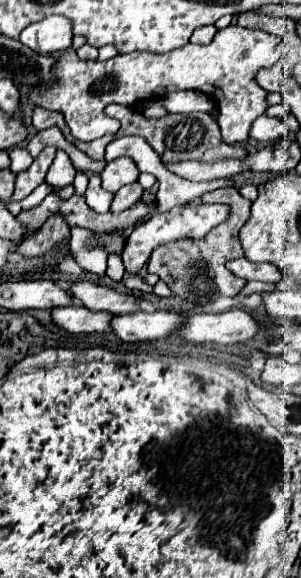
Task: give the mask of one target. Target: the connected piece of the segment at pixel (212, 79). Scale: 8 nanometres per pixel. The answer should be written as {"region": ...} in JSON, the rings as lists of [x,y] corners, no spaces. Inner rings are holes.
{"region":[[[228,25],[226,29],[220,29],[216,33],[216,37],[212,39],[212,43],[208,45],[196,45],[196,43],[188,43],[184,47],[178,47],[170,53],[128,53],[128,55],[116,55],[108,61],[82,61],[78,59],[76,51],[64,51],[62,57],[58,57],[58,83],[52,85],[50,89],[34,89],[34,93],[30,95],[34,105],[46,107],[46,109],[54,109],[64,113],[66,117],[66,125],[70,127],[72,135],[80,141],[94,141],[106,133],[114,133],[116,127],[112,123],[112,119],[108,119],[104,115],[104,107],[108,101],[120,103],[120,105],[136,105],[140,101],[146,99],[160,99],[164,95],[168,95],[170,91],[178,91],[178,89],[198,89],[206,95],[210,95],[218,107],[221,109],[220,118],[217,123],[222,129],[222,139],[228,145],[236,145],[236,143],[244,143],[250,137],[250,129],[252,123],[264,115],[268,103],[266,103],[266,91],[262,91],[262,87],[256,81],[256,73],[262,67],[274,65],[280,57],[284,55],[284,43],[282,39],[266,33],[266,31],[254,31],[254,29],[244,29],[240,25]]]}

